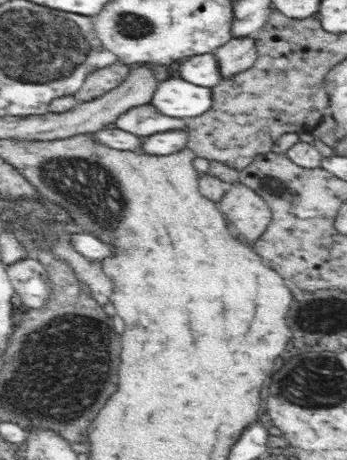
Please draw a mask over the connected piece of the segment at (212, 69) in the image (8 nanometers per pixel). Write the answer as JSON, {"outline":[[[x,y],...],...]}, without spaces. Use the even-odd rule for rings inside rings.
{"outline":[[[202,54],[189,57],[179,67],[179,77],[200,87],[214,87],[223,81],[214,54]]]}

